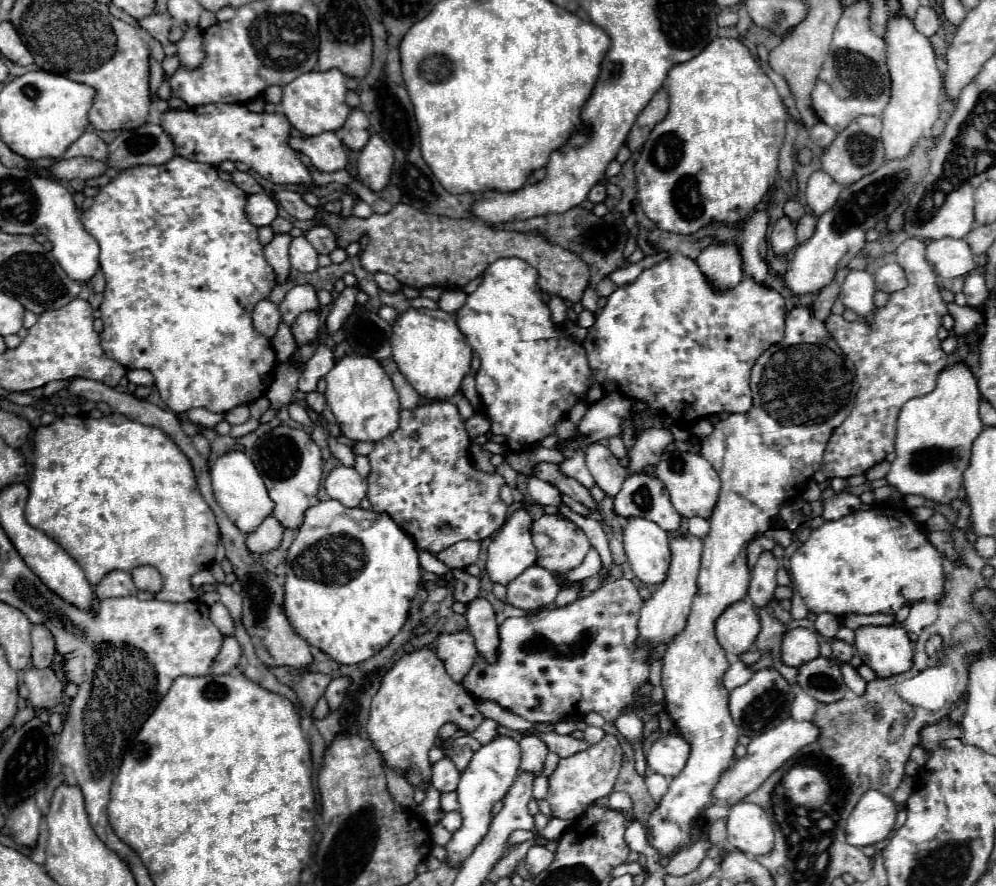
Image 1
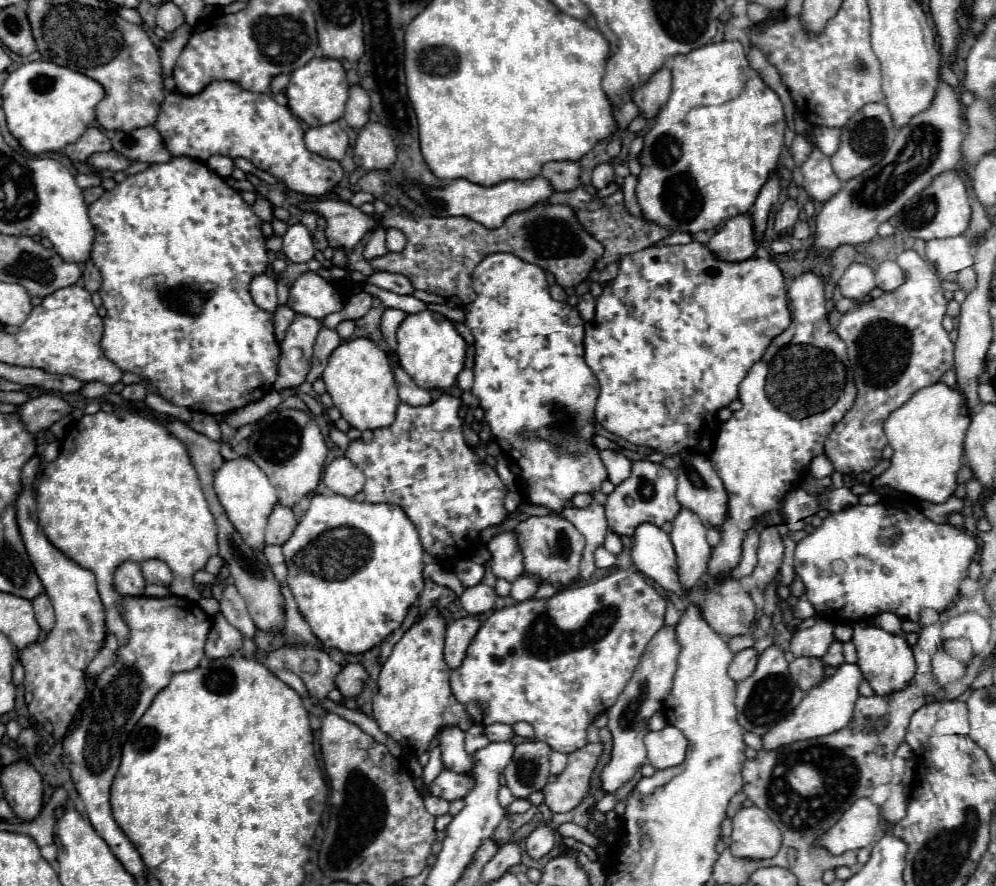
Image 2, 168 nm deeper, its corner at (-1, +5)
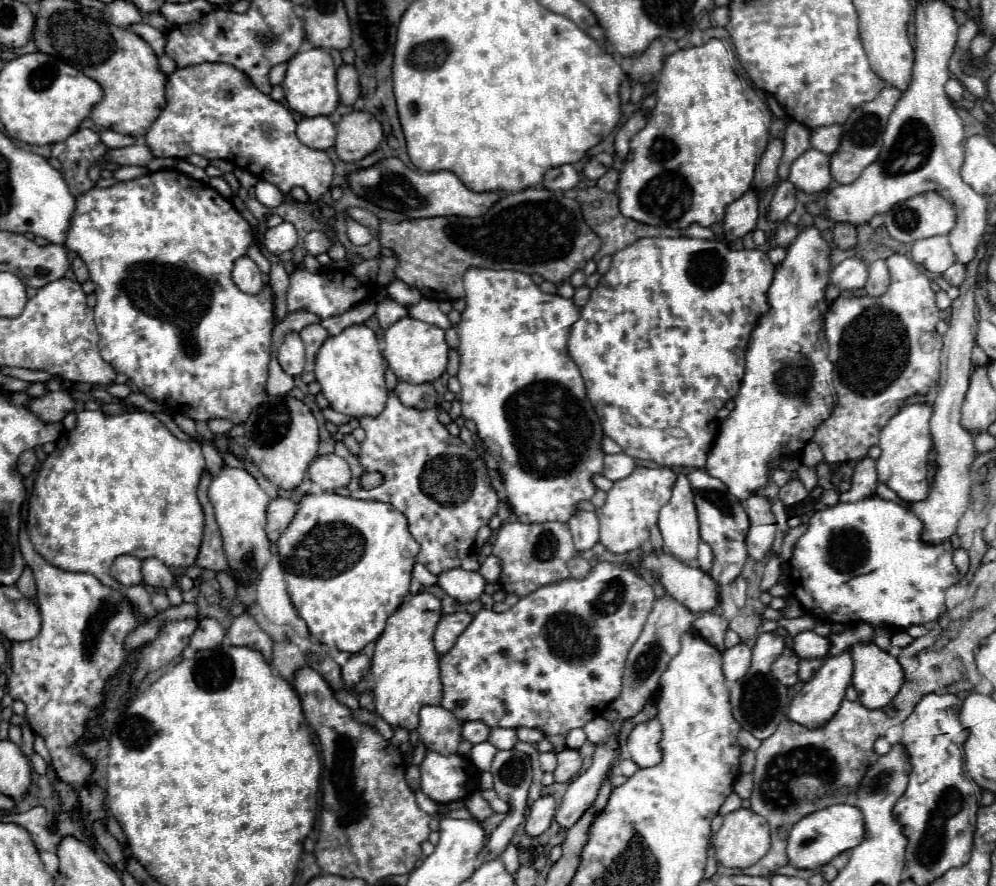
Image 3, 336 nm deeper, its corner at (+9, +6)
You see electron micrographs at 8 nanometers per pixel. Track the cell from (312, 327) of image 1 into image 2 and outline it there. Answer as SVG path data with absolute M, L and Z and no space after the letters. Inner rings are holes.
M298 314L296 320L286 330L286 338L282 340L282 356L280 356L280 368L278 368L278 380L274 382L276 390L284 388L296 388L306 380L306 374L310 372L310 360L312 360L312 346L322 328L320 320L314 320L310 316Z

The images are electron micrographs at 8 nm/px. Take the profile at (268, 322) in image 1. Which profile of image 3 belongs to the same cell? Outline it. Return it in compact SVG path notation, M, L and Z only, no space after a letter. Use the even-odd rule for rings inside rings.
M240 257L234 263L232 279L238 285L238 289L248 293L248 295L258 295L264 289L262 273L260 273L260 269L256 267L256 263L250 257Z

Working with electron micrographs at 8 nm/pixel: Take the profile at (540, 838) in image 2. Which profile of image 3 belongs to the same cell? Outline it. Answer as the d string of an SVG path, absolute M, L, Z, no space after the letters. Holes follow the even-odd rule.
M540 797L532 807L530 807L530 817L526 821L526 835L528 837L540 837L552 823L556 811L556 803L552 797Z

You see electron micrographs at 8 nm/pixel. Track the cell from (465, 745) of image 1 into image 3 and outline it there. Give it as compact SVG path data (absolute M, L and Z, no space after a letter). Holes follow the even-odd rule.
M468 721L462 725L462 739L470 741L470 743L482 743L488 739L488 731L490 727L484 723L476 723L476 721Z

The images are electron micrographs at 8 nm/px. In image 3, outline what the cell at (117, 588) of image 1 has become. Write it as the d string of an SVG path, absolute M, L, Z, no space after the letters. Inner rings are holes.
M120 555L114 563L112 563L112 569L110 569L110 575L130 587L130 585L140 585L142 583L142 575L140 575L140 559L132 557L132 555Z

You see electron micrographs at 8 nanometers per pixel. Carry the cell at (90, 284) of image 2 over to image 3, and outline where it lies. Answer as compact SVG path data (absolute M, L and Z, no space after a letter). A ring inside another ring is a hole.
M76 257L72 261L72 271L74 271L78 283L86 283L88 281L88 269L86 269L86 265L84 265L84 261L80 257Z

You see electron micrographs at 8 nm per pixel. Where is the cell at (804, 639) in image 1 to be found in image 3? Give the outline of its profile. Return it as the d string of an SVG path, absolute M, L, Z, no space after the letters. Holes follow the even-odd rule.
M802 631L794 637L794 651L800 659L816 659L816 657L826 657L828 653L828 639L814 633L814 631Z

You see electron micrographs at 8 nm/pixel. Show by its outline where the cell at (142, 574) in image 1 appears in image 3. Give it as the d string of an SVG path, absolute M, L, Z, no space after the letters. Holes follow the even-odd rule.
M144 559L142 561L142 577L144 577L144 585L150 585L150 587L168 589L174 583L172 569L166 567L164 563L160 563L158 559Z

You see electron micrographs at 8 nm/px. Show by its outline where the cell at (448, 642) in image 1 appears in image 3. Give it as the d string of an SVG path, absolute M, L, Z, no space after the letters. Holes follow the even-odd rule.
M454 613L454 615L444 615L436 627L434 633L434 647L440 655L448 653L458 639L458 635L470 625L472 615L470 613Z

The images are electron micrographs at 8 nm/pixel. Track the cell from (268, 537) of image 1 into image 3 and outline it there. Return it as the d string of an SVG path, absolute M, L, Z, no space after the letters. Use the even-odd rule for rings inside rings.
M278 497L278 499L272 499L270 505L268 505L268 523L266 523L266 535L272 543L278 541L278 537L286 531L288 523L292 521L294 513L296 513L296 503L290 501L290 499L284 499L284 497Z

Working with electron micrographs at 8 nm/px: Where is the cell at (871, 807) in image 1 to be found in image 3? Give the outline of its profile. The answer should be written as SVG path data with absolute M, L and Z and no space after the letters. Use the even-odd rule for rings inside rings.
M832 805L826 807L822 811L816 811L804 819L800 819L790 835L788 835L788 845L786 845L786 853L790 859L790 865L798 867L798 869L814 869L818 865L830 863L836 855L840 855L842 851L854 849L856 845L860 845L864 839L864 819L862 819L862 811L854 805Z

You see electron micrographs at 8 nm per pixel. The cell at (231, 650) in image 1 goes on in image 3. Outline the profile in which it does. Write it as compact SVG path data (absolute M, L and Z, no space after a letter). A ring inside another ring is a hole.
M204 617L198 621L198 629L190 639L190 647L194 651L214 649L214 647L222 645L224 637L226 637L226 631L222 629L222 625L212 617Z

